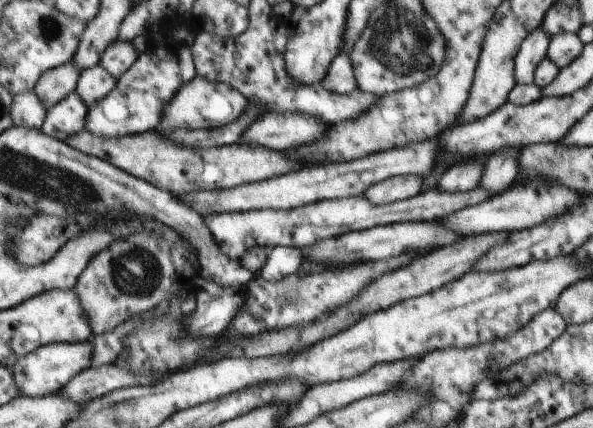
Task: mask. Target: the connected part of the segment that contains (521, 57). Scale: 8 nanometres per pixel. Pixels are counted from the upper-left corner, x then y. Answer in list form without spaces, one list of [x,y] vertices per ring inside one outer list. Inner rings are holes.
[[[538,27],[519,45],[513,57],[513,81],[517,85],[534,83],[533,71],[537,63],[546,57],[549,41],[550,37]]]

